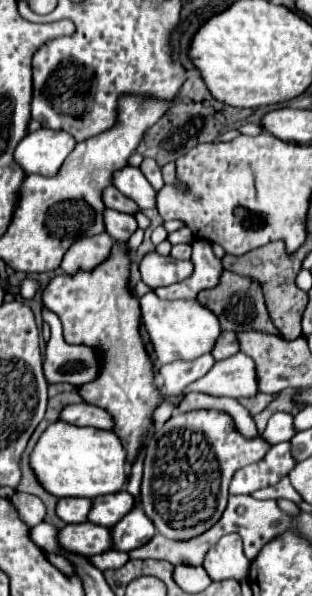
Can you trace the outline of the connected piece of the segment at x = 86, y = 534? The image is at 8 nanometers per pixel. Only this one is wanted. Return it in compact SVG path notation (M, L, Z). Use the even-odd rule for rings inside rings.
M92 522L66 524L62 530L58 530L58 546L68 554L88 558L110 550L112 534L110 528L102 528Z

